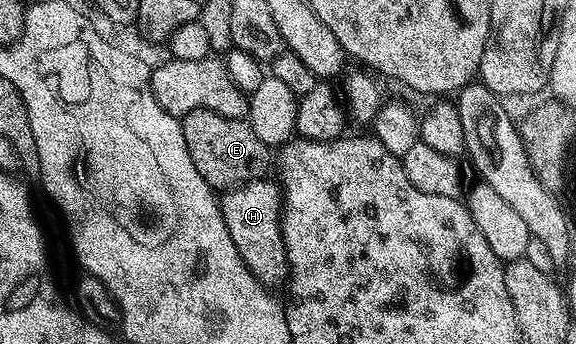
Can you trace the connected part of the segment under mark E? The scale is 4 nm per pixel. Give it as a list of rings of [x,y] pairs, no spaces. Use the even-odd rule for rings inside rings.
[[[193,109],[193,113],[182,116],[181,122],[185,145],[189,149],[189,157],[193,157],[193,165],[197,165],[197,173],[201,173],[216,192],[226,193],[268,174],[269,148],[257,133],[253,133],[246,119],[221,117],[221,113],[213,113],[209,109]]]

